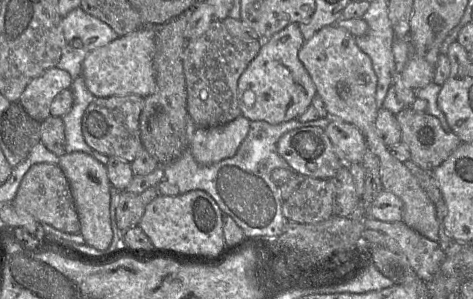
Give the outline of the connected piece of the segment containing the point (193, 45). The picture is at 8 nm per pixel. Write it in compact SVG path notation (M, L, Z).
M213 20L199 38L186 41L182 63L187 91L187 112L197 127L226 124L241 115L237 85L241 74L259 53L263 41L232 36L223 21Z

